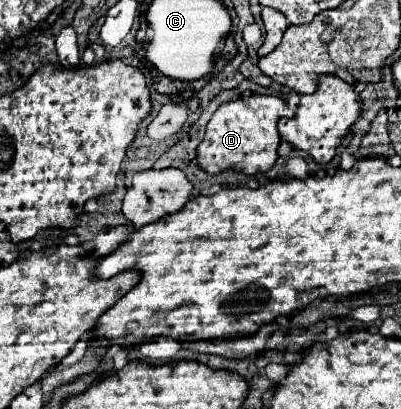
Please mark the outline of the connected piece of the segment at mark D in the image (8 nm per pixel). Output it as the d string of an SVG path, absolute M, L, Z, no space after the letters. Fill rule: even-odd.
M253 94L247 98L237 98L233 102L221 104L213 114L213 118L209 120L205 138L197 148L199 168L203 168L207 174L237 170L247 176L271 170L277 160L277 148L281 144L277 122L279 118L293 118L293 116L295 110L291 110L287 102L277 96Z

